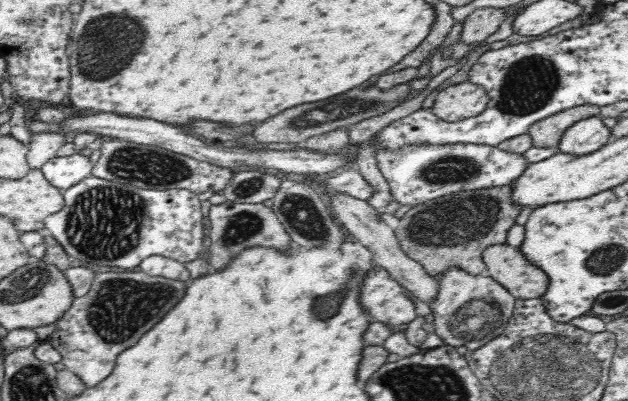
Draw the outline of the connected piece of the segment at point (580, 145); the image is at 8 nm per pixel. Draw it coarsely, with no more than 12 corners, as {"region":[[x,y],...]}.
{"region":[[597,116],[564,131],[559,152],[584,156],[611,140]]}

